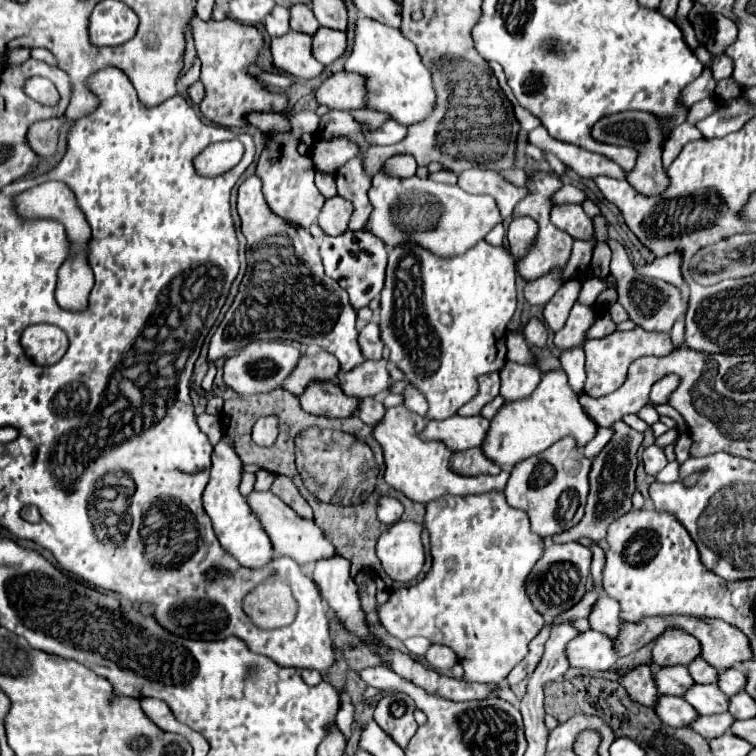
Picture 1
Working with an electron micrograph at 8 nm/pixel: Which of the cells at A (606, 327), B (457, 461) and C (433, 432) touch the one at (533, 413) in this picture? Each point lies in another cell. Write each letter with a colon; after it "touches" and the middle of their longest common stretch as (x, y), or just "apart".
A: apart
B: touches (489, 458)
C: touches (486, 433)

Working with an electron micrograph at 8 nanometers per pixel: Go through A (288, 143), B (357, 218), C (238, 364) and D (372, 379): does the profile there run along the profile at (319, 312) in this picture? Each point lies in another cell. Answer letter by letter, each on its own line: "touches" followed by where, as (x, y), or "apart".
A: touches (272, 210)
B: apart
C: touches (255, 341)
D: touches (353, 367)

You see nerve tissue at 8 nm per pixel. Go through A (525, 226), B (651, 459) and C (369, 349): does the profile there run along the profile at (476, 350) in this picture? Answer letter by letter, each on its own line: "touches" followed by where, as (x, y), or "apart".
A: touches (512, 255)
B: apart
C: touches (380, 336)

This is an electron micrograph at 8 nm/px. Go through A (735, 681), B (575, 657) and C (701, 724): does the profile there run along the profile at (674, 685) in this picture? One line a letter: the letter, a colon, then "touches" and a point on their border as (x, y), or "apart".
A: apart
B: apart
C: apart

